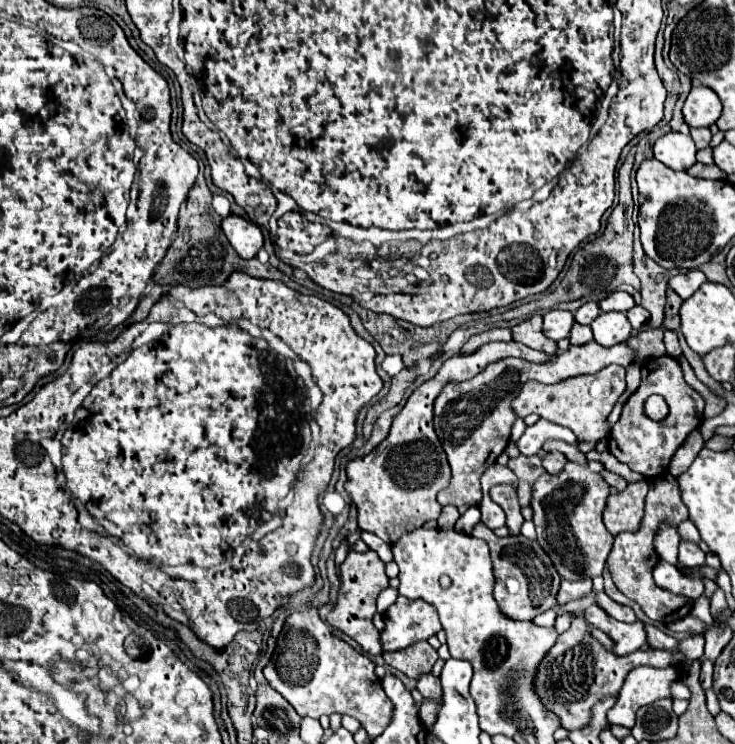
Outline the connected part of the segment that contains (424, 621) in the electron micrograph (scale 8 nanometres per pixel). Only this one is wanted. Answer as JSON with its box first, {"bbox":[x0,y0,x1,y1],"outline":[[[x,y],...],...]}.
{"bbox":[381,597,441,651],"outline":[[[397,597],[397,601],[385,611],[385,629],[381,633],[381,645],[385,651],[397,651],[409,647],[409,643],[417,643],[437,635],[441,629],[437,611],[417,599],[411,601],[407,597]]]}

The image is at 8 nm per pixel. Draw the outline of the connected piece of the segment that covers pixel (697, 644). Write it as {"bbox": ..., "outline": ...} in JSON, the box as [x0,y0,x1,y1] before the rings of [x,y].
{"bbox":[679,637,705,657],"outline":[[[689,637],[689,639],[683,639],[679,643],[679,651],[685,657],[701,657],[703,655],[703,645],[705,645],[703,637]]]}

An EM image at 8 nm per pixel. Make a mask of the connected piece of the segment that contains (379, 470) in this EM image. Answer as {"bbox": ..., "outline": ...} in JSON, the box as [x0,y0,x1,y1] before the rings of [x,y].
{"bbox":[345,341,555,545],"outline":[[[509,341],[487,343],[471,355],[455,355],[447,359],[439,373],[419,385],[407,399],[405,407],[395,415],[387,439],[369,455],[359,457],[361,461],[351,461],[347,465],[345,491],[357,505],[359,527],[363,531],[371,531],[391,545],[397,543],[397,539],[401,539],[405,531],[413,531],[423,523],[435,521],[439,517],[441,505],[437,503],[437,493],[449,485],[451,467],[441,447],[441,441],[433,429],[433,401],[445,383],[471,379],[489,363],[505,357],[521,357],[533,363],[547,363],[555,355],[545,355],[545,351],[529,349],[523,343]]]}

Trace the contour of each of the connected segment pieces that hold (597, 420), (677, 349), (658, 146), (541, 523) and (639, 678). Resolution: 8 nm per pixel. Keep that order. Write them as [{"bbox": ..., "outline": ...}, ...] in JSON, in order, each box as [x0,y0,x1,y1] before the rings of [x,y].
[{"bbox":[513,365,625,443],"outline":[[[609,365],[601,373],[571,377],[555,385],[529,381],[523,385],[519,397],[513,401],[513,409],[517,417],[537,413],[547,421],[569,427],[577,435],[579,443],[595,443],[601,437],[609,435],[605,419],[623,391],[625,391],[625,369],[621,365]]]},{"bbox":[663,329,682,358],"outline":[[[665,329],[663,341],[669,356],[677,358],[682,354],[679,340],[675,331]]]},{"bbox":[653,133,697,171],"outline":[[[667,133],[655,141],[653,151],[661,163],[665,163],[671,169],[681,171],[681,169],[689,169],[695,163],[697,147],[691,135]]]},{"bbox":[531,461,613,581],"outline":[[[569,461],[559,475],[543,475],[537,479],[531,499],[531,507],[535,513],[533,523],[537,525],[537,541],[551,557],[561,579],[579,581],[579,579],[593,579],[597,575],[603,575],[605,559],[613,545],[613,537],[601,521],[601,511],[607,501],[607,495],[609,495],[609,485],[599,477],[599,471],[595,471],[595,461],[589,461],[587,465],[577,465]]]},{"bbox":[607,665,679,727],"outline":[[[671,665],[667,669],[655,667],[633,667],[623,683],[617,703],[607,711],[607,721],[611,725],[633,727],[635,715],[643,705],[649,705],[661,697],[671,697],[669,685],[679,679],[679,667]]]}]

